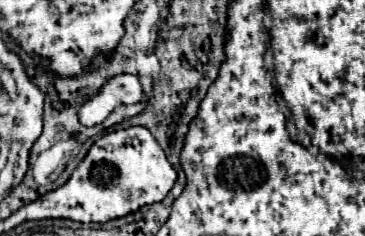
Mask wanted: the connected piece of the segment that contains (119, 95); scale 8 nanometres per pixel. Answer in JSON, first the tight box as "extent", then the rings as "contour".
{"extent":[80,75,144,127],"contour":[[[118,75],[100,89],[100,93],[92,99],[86,101],[80,109],[80,123],[86,127],[102,123],[108,113],[112,113],[118,105],[130,105],[130,103],[140,103],[144,99],[142,85],[136,75]]]}

